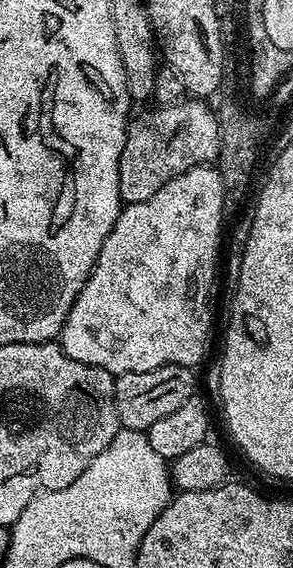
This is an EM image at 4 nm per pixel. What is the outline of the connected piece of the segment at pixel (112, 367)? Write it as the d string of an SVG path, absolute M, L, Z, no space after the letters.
M210 164L198 165L165 183L161 191L157 191L145 203L123 205L119 210L119 218L109 231L105 243L101 247L101 255L97 255L97 263L89 275L89 279L81 287L73 307L69 311L67 321L59 332L57 341L62 345L69 359L77 359L77 363L89 363L93 367L101 367L113 375L120 373L136 373L137 371L153 371L166 365L185 365L196 367L203 361L207 353L207 344L211 341L211 292L215 289L215 268L219 265L219 244L223 241L223 189L218 168Z

